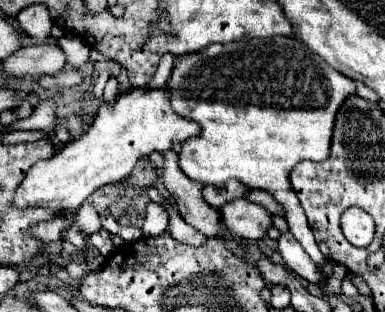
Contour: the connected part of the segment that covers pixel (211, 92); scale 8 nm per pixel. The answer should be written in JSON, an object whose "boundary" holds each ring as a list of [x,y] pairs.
{"boundary":[[[264,37],[264,39],[242,39],[232,43],[212,43],[206,49],[186,53],[176,59],[172,75],[166,83],[170,93],[172,109],[200,125],[200,135],[190,137],[182,143],[178,153],[180,171],[202,185],[224,185],[226,181],[240,181],[248,189],[260,189],[270,193],[284,209],[284,219],[288,221],[288,231],[304,247],[304,251],[314,261],[320,281],[318,287],[324,291],[328,285],[328,275],[324,265],[328,263],[318,249],[310,223],[304,209],[290,185],[290,171],[302,159],[324,161],[330,153],[330,139],[334,127],[334,115],[342,101],[354,93],[354,81],[338,73],[316,53],[310,53],[302,41],[296,37]]]}

